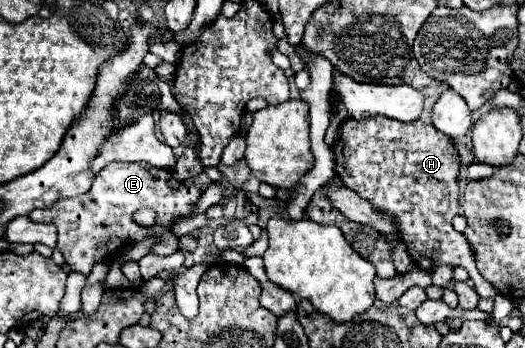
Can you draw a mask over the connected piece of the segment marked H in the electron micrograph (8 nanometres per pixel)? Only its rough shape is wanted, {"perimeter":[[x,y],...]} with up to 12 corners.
{"perimeter":[[421,120],[343,124],[343,184],[395,216],[421,270],[477,272],[451,226],[461,160]]}

